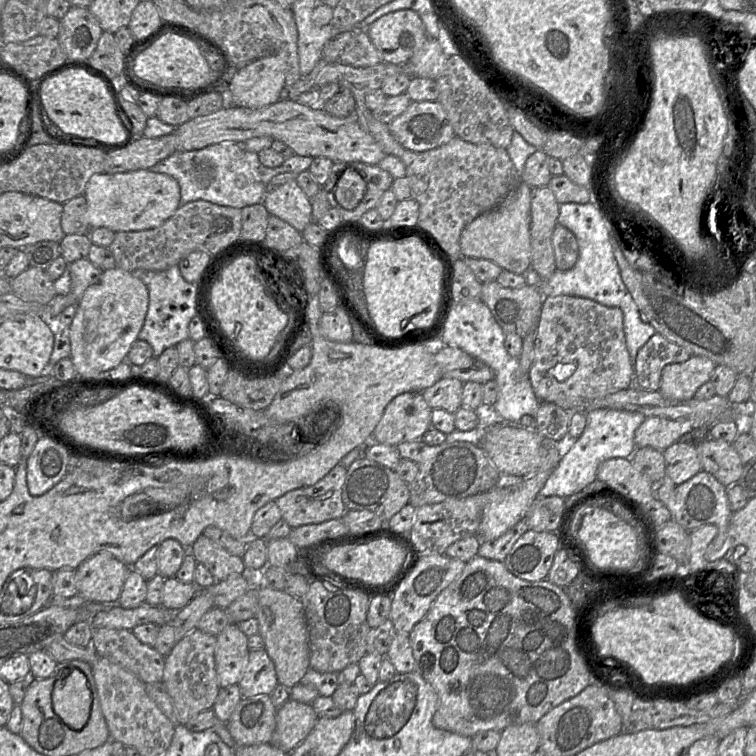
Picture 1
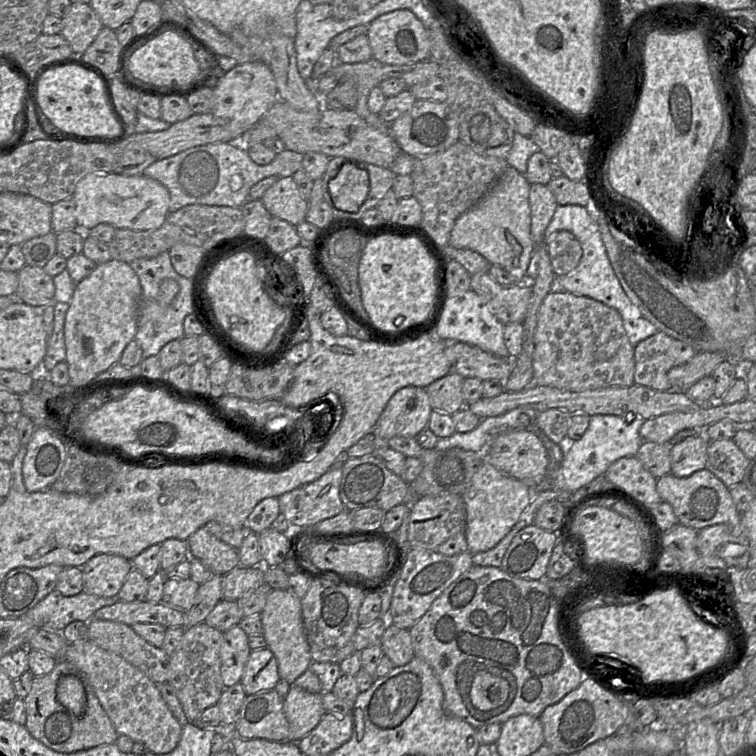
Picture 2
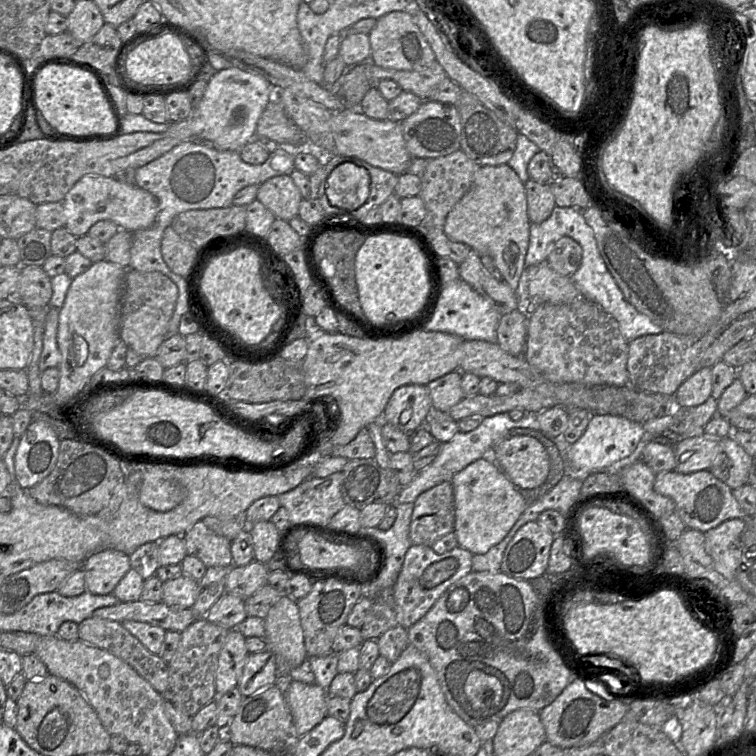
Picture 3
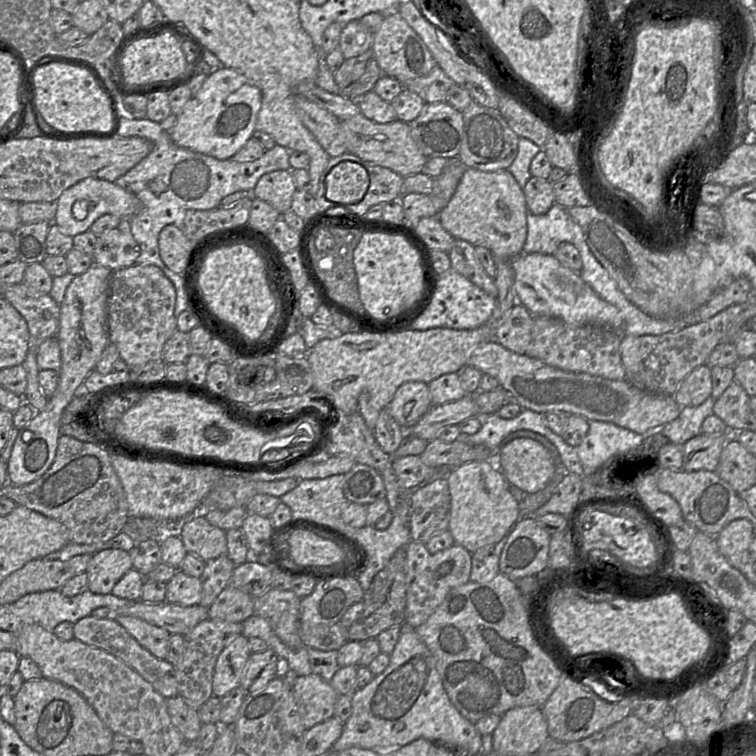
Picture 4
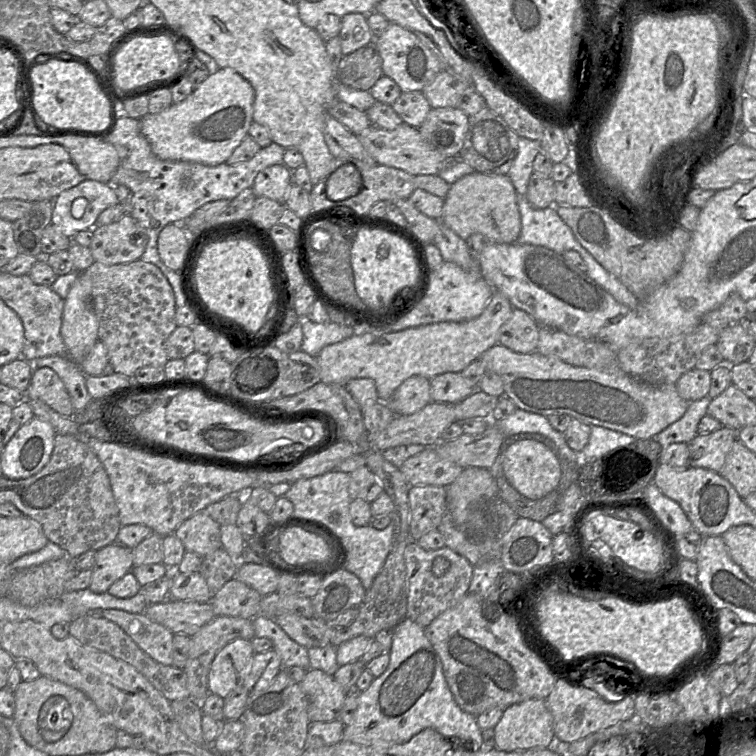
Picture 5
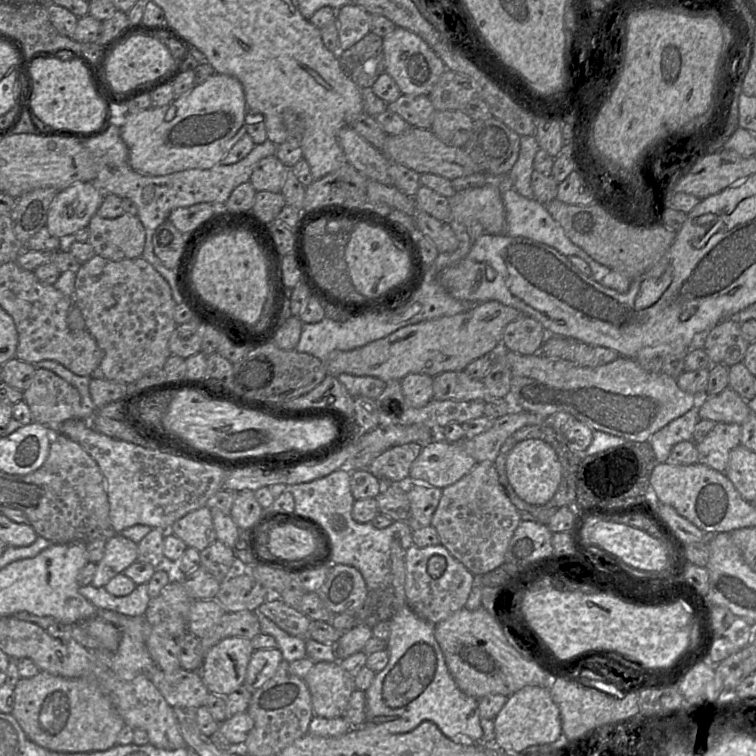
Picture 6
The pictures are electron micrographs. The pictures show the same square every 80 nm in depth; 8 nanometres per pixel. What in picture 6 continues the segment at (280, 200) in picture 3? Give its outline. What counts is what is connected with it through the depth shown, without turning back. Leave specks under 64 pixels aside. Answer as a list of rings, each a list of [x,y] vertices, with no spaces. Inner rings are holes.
[[[275,156],[262,158],[256,164],[249,182],[257,191],[280,192],[285,183],[287,169]]]

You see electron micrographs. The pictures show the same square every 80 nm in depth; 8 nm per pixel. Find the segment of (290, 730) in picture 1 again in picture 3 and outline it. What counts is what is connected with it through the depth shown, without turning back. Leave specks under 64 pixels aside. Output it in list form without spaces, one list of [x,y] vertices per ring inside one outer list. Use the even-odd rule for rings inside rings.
[[[292,681],[285,698],[299,737],[310,732],[328,716],[328,697],[328,690],[316,683]]]

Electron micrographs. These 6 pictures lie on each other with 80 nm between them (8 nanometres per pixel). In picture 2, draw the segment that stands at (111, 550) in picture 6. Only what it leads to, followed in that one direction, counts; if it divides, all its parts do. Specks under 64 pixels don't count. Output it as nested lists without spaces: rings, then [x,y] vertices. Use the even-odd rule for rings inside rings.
[[[95,555],[81,567],[84,591],[103,598],[115,598],[132,569],[131,561],[122,556]]]

